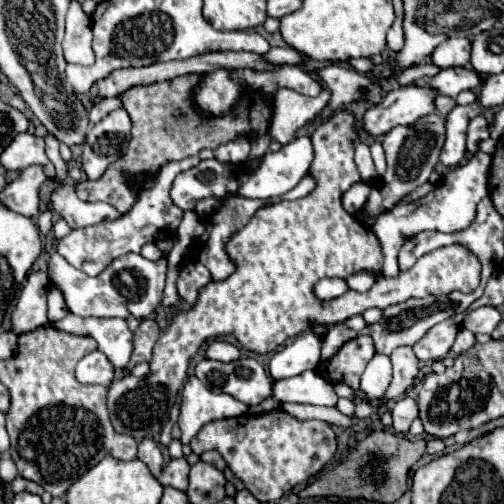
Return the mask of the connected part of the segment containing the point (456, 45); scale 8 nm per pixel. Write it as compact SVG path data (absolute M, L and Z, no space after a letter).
M447 38L431 54L431 60L439 68L467 66L471 54L471 42L467 38Z

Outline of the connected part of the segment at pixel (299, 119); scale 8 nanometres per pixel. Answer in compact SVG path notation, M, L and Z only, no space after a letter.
M281 88L273 98L271 138L275 138L281 144L291 142L295 138L295 132L307 122L311 122L315 114L329 102L329 98L331 92L325 88L315 98L289 88Z

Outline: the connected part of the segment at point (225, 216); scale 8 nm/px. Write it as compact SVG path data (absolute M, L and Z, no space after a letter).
M229 196L219 210L215 210L211 216L207 216L207 230L205 234L199 238L199 262L205 264L213 276L215 282L219 280L225 280L227 276L231 276L235 272L235 262L231 260L231 256L227 254L227 242L231 240L233 234L237 234L245 224L247 220L251 220L251 216L261 208L265 206L269 200L251 200L251 198L241 198L241 196Z

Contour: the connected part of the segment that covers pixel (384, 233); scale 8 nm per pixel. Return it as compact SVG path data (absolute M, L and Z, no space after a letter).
M477 152L475 156L471 156L465 164L455 166L447 176L443 176L435 186L433 192L429 192L427 196L413 200L409 204L397 204L393 210L383 212L377 216L375 224L371 226L371 230L375 232L375 236L381 242L383 248L383 270L381 274L387 278L393 278L399 274L399 264L397 264L397 254L401 250L401 246L405 244L405 240L413 238L415 234L423 232L423 230L437 230L437 232L457 232L463 230L471 224L471 220L475 218L475 206L481 198L485 198L489 194L489 168L491 168L491 154L485 152Z

